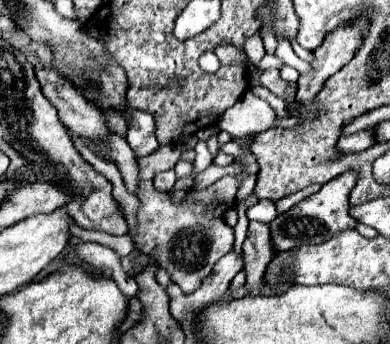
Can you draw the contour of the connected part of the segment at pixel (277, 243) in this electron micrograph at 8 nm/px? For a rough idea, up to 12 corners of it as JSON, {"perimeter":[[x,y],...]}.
{"perimeter":[[355,170],[329,180],[269,224],[273,250],[353,230]]}

